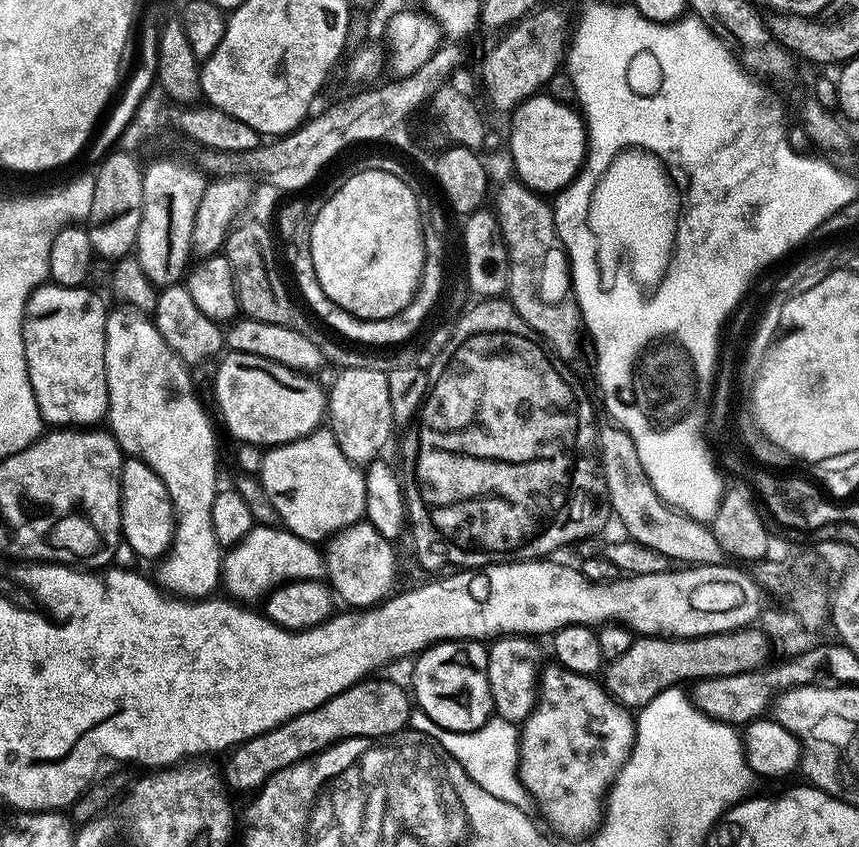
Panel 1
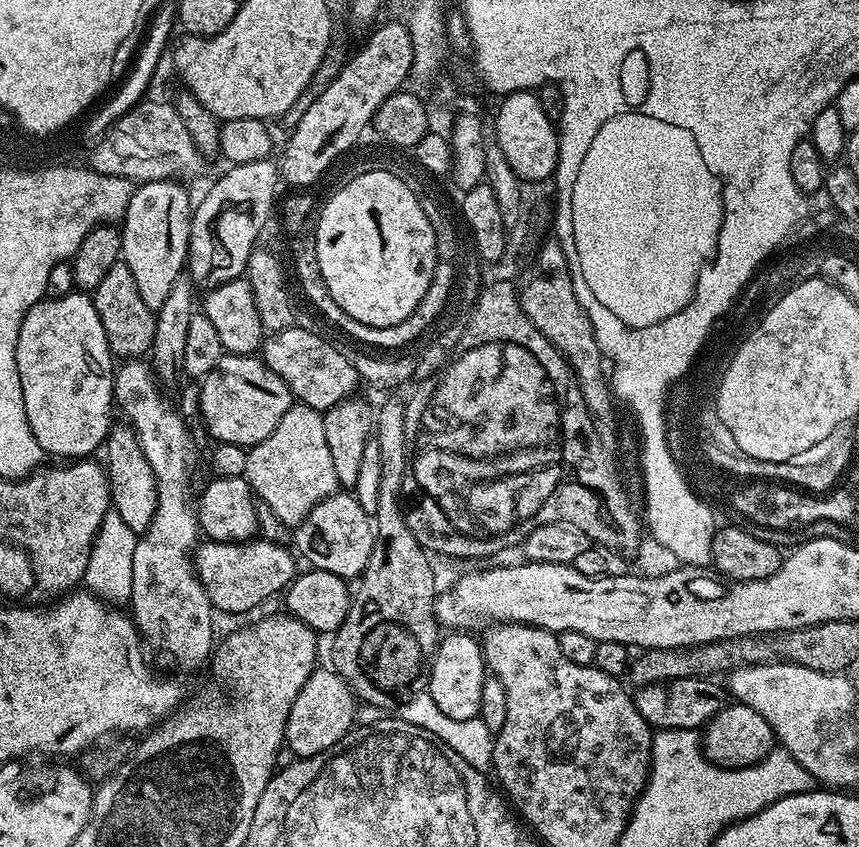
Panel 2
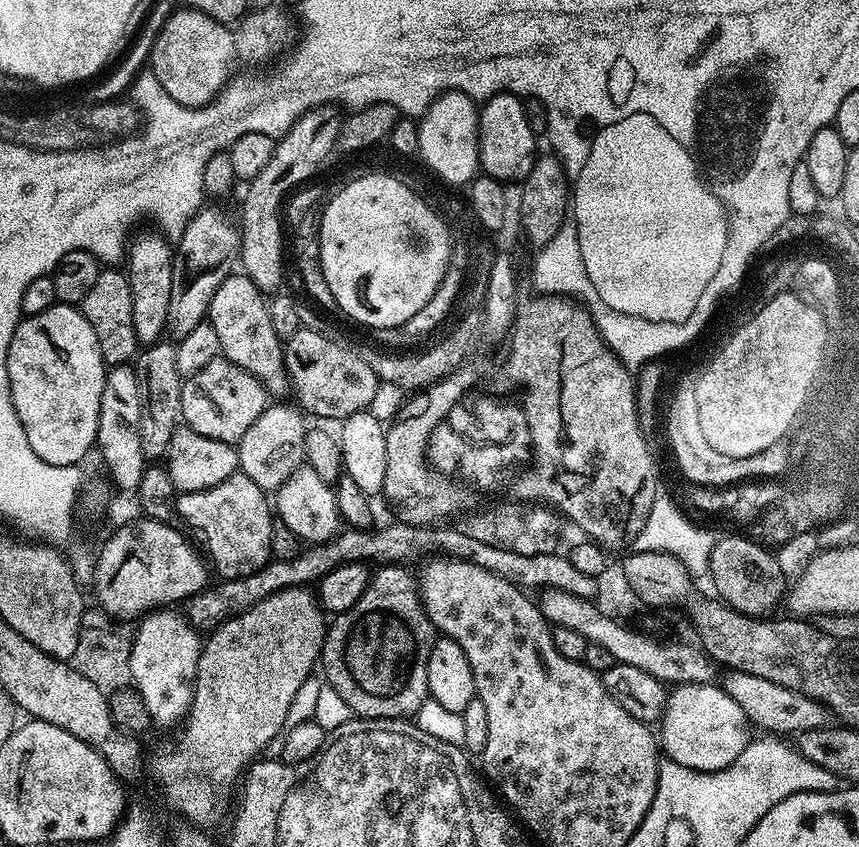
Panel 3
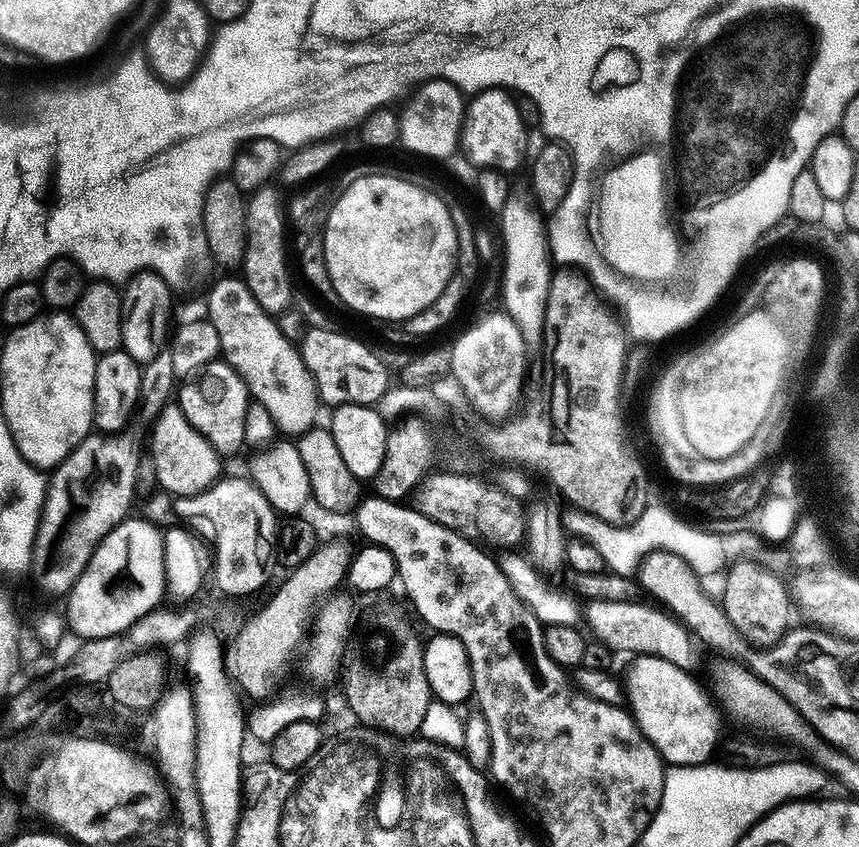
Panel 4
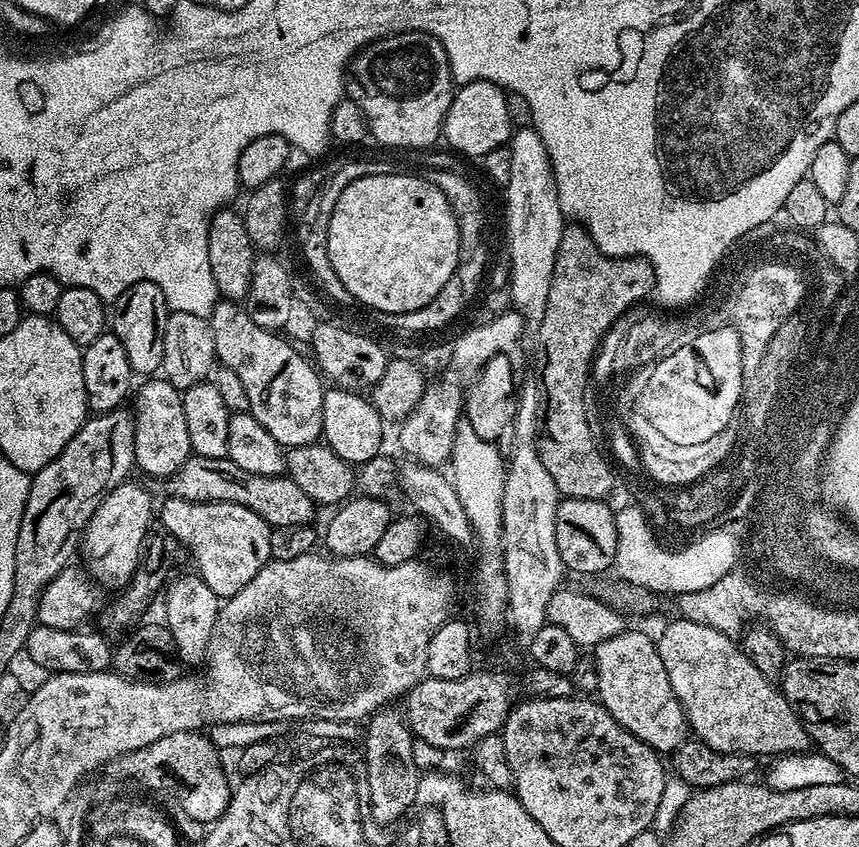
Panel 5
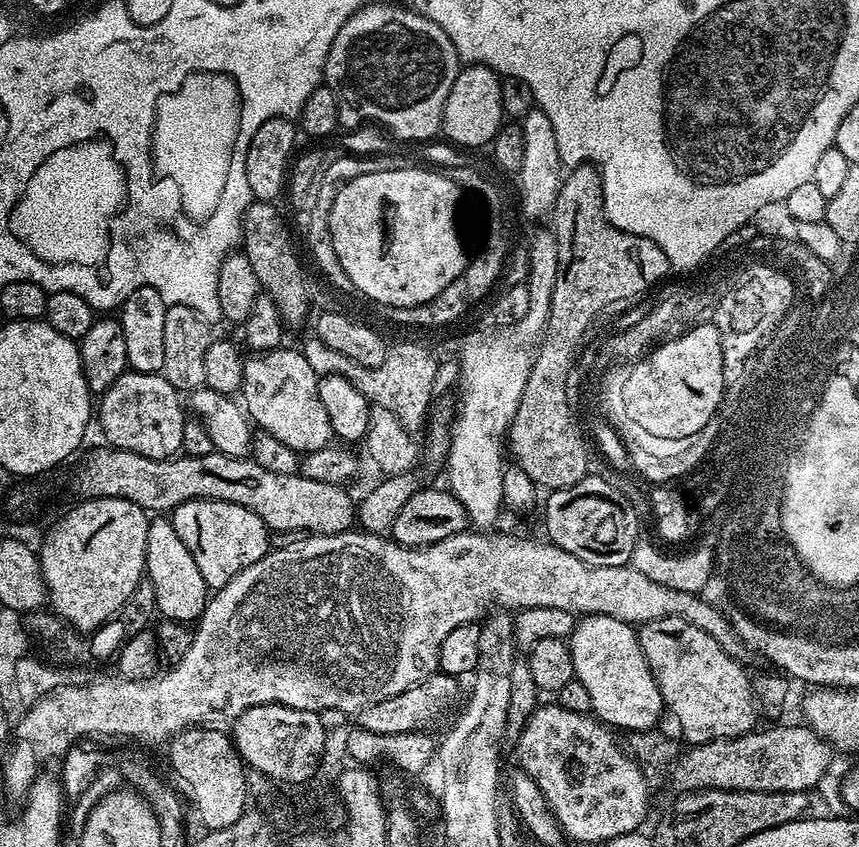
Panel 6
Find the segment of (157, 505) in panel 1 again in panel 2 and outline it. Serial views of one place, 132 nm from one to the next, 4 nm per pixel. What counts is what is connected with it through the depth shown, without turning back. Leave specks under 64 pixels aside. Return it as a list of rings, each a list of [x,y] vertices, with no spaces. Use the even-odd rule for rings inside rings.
[[[120,422],[120,425],[118,424],[109,427],[108,438],[102,445],[102,453],[104,452],[102,460],[106,465],[108,474],[110,508],[111,511],[118,514],[118,518],[122,518],[122,522],[126,522],[126,526],[130,526],[132,532],[141,534],[147,531],[150,522],[154,518],[154,510],[156,509],[156,479],[154,478],[154,470],[150,470],[150,462],[146,462],[146,454],[142,454],[140,437],[137,436],[136,431],[127,423]]]

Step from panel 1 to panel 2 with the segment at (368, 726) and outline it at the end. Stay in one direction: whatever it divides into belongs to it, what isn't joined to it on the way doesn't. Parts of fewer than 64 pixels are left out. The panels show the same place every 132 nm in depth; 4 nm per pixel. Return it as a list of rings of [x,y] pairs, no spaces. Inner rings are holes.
[[[327,671],[312,672],[308,681],[302,686],[302,690],[298,690],[298,694],[294,698],[294,706],[290,706],[284,739],[287,751],[292,751],[293,757],[324,756],[331,753],[337,747],[335,744],[348,731],[349,735],[357,723],[357,721],[355,722],[356,704],[358,705],[356,693],[337,672]]]

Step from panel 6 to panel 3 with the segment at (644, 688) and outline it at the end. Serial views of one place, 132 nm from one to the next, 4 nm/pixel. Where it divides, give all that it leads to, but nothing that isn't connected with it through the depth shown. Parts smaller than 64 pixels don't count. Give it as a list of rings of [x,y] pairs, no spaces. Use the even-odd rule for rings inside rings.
[[[719,683],[677,684],[668,693],[658,736],[669,759],[696,772],[717,772],[739,760],[754,739],[754,728],[742,706]]]

